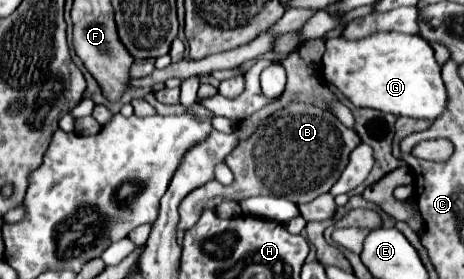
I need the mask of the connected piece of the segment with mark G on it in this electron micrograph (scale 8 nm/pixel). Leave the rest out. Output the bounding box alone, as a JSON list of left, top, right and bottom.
[322,32,448,120]

